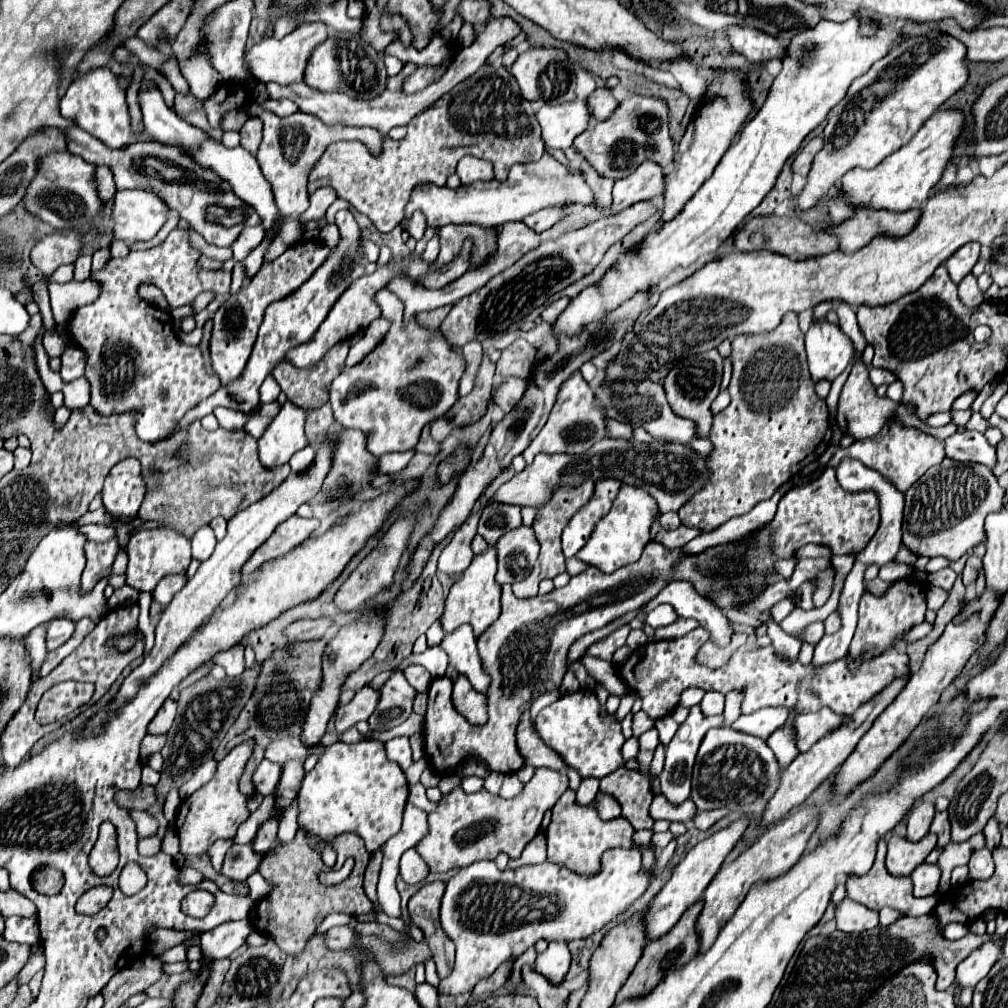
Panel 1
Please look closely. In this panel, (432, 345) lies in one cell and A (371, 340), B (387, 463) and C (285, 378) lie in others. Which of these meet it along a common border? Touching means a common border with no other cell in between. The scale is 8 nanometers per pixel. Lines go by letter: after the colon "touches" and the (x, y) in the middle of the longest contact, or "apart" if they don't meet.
A: touches (377, 343)
B: touches (396, 451)
C: touches (332, 382)

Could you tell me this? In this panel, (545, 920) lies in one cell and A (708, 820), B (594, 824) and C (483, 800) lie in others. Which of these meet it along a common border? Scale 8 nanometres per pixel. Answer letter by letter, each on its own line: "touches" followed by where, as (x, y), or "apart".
A: apart
B: touches (600, 862)
C: touches (477, 861)

